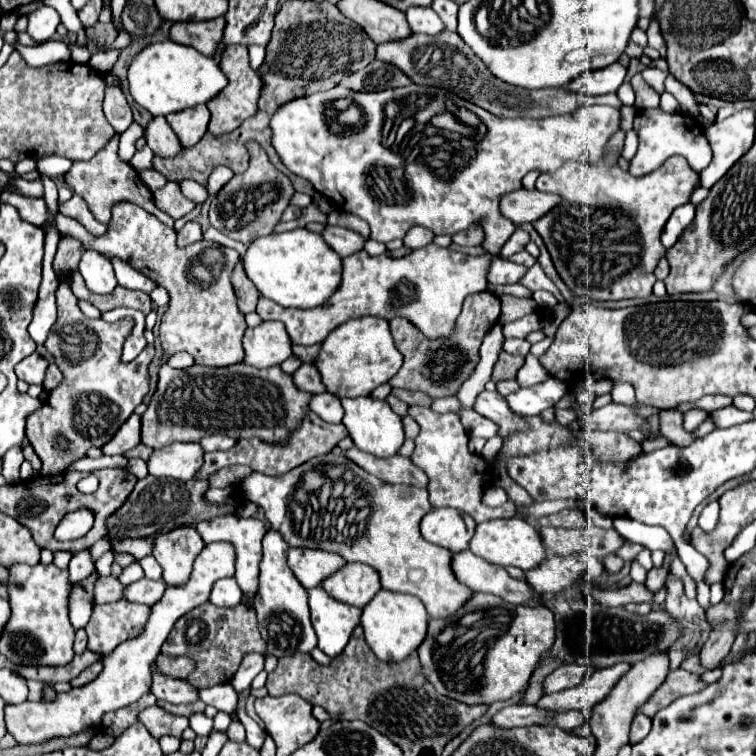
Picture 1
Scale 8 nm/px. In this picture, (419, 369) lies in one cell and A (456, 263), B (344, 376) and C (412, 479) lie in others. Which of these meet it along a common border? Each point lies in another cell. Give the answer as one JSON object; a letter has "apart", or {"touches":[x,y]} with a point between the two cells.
{"A":{"touches":[453,325]},"B":{"touches":[397,348]},"C":"apart"}

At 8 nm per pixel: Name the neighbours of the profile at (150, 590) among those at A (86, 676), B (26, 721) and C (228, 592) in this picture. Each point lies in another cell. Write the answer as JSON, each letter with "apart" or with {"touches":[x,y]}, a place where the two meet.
{"A":"apart","B":{"touches":[161,597]},"C":"apart"}

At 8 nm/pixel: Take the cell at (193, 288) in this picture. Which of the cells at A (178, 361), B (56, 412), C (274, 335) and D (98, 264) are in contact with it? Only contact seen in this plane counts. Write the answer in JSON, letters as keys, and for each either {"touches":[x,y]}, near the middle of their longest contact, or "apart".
{"A":{"touches":[184,351]},"B":{"touches":[76,239]},"C":{"touches":[242,345]},"D":{"touches":[99,253]}}

